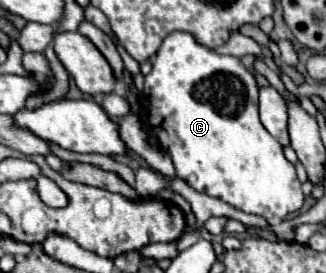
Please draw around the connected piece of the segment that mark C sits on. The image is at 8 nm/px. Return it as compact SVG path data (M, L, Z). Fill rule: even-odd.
M177 31L165 37L159 47L153 69L145 77L145 89L153 87L153 123L159 123L161 149L173 159L177 177L199 193L217 197L233 209L265 217L271 225L281 223L289 213L303 205L301 183L295 175L295 165L283 155L283 147L263 127L259 119L259 85L251 69L235 55L219 55L213 49L197 43L193 33Z

